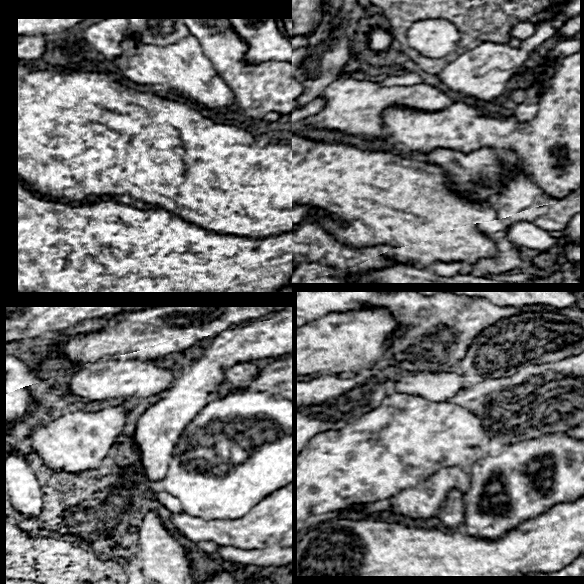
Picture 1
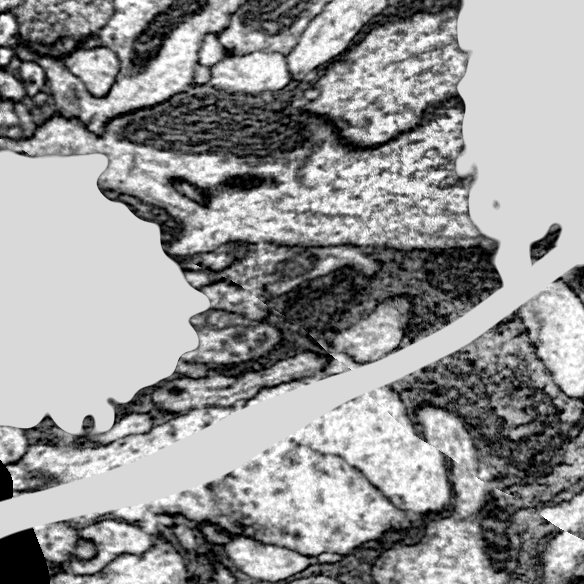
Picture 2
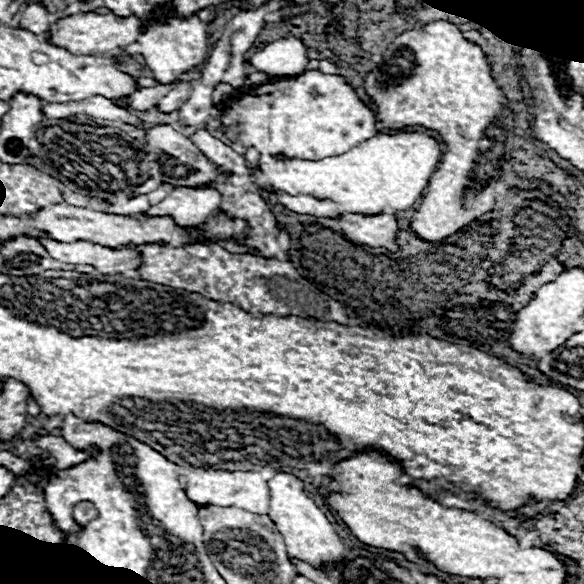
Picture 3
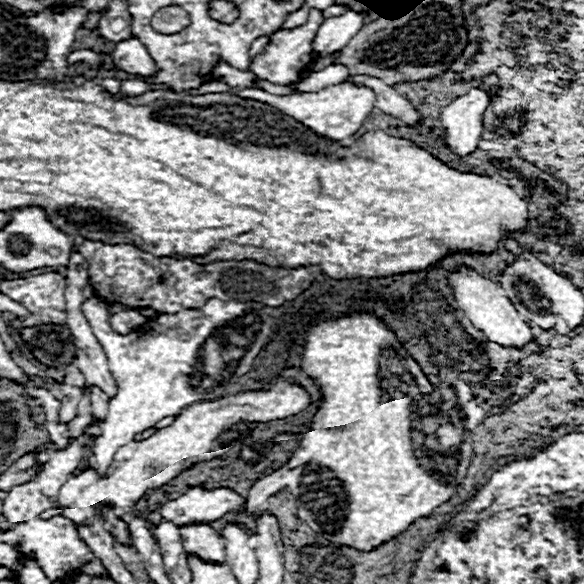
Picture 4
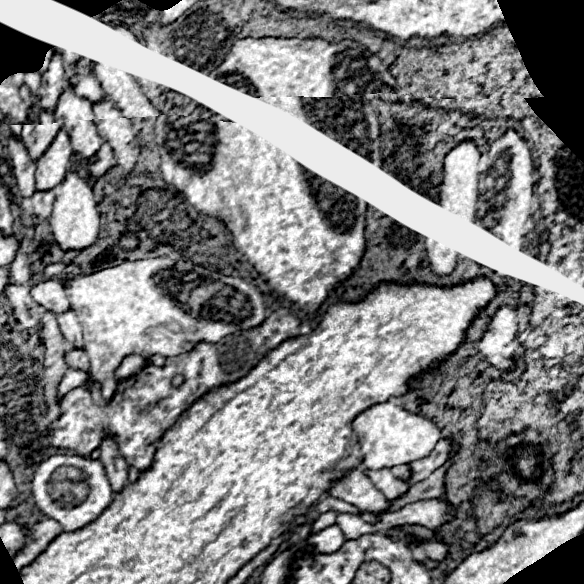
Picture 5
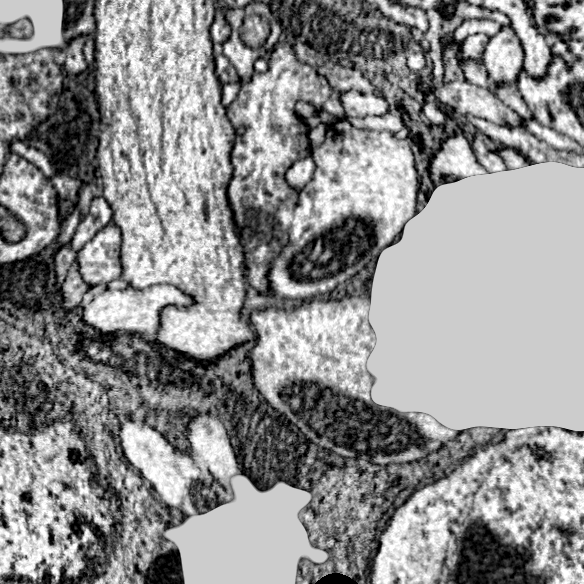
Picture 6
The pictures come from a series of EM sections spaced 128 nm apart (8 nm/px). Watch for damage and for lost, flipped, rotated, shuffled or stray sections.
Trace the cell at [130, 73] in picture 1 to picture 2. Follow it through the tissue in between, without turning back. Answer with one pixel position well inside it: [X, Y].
[329, 33]

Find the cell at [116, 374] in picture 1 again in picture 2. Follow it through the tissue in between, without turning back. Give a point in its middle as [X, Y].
[374, 337]

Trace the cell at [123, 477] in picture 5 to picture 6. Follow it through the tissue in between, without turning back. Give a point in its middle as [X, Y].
[225, 71]

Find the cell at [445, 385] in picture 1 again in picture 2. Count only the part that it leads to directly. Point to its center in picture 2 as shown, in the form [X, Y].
[134, 424]

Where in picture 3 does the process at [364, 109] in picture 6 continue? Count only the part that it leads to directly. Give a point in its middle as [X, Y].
[180, 93]

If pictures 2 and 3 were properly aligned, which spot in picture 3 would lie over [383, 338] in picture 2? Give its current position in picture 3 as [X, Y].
[407, 246]

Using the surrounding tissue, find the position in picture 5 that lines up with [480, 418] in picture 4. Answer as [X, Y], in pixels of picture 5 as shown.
[402, 73]

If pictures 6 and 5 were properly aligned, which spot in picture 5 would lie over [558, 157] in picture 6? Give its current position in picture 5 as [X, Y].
[1, 176]

